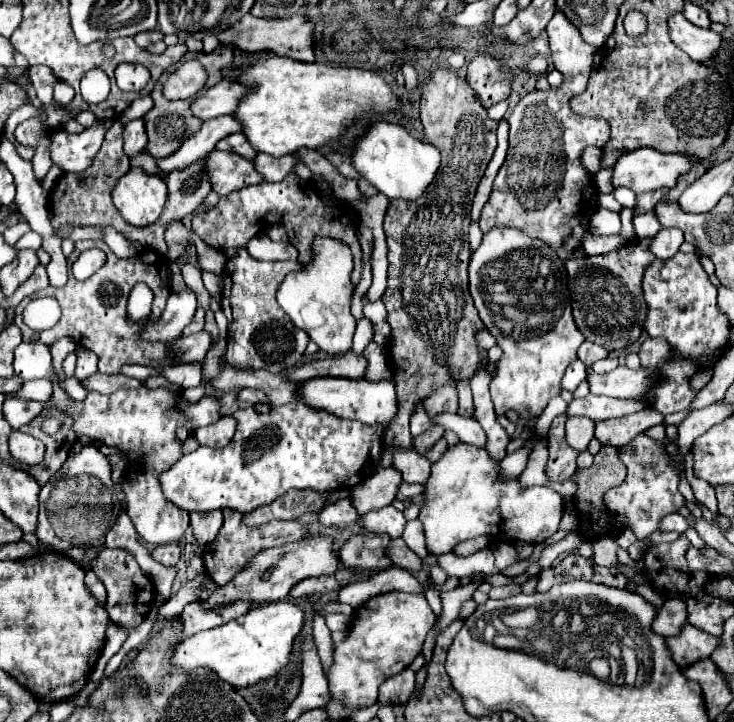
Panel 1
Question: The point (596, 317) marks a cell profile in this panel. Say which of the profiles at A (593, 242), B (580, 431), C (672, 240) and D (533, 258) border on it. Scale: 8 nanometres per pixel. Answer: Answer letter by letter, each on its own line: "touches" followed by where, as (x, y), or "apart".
A: touches (606, 252)
B: apart
C: touches (651, 250)
D: touches (570, 302)

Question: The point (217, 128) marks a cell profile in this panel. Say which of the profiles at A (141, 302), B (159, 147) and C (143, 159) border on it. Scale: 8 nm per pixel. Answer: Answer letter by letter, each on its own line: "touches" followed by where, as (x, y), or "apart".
A: apart
B: touches (181, 142)
C: touches (157, 166)

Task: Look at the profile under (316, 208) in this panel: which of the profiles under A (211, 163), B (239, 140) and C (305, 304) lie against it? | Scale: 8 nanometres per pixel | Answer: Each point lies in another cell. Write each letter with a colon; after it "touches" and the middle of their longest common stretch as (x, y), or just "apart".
A: touches (242, 188)
B: apart
C: touches (338, 240)

